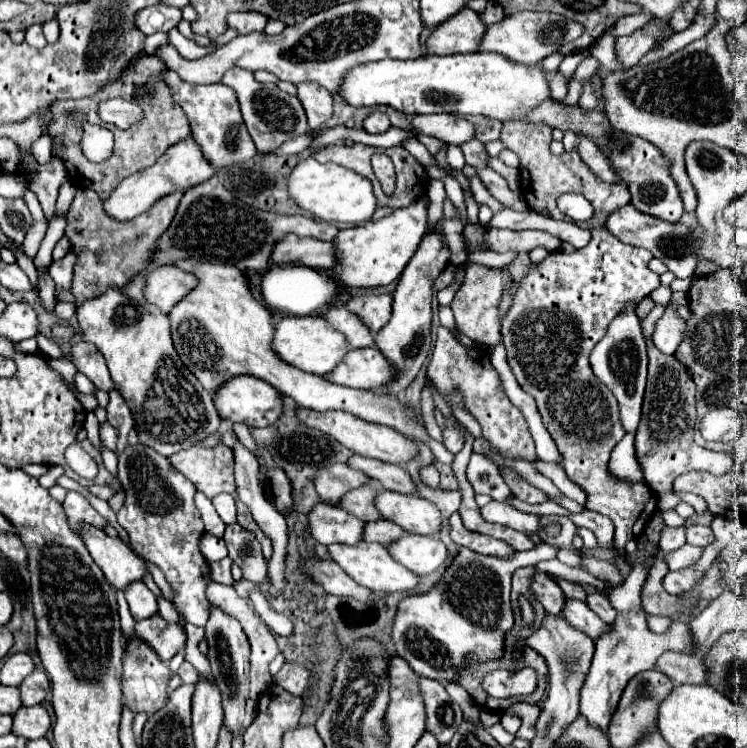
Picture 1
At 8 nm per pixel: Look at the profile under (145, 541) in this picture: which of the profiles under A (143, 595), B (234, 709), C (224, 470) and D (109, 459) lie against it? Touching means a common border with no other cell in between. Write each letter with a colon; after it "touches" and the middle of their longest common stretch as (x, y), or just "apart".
A: apart
B: touches (209, 615)
C: touches (182, 474)
D: touches (116, 465)

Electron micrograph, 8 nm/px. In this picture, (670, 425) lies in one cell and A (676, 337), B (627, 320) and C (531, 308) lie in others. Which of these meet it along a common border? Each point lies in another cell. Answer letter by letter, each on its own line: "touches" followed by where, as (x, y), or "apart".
A: touches (658, 349)
B: touches (645, 384)
C: touches (649, 486)

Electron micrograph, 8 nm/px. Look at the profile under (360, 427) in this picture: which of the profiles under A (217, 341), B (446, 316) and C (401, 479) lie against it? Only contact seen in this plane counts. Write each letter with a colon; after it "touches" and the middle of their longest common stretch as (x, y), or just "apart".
A: touches (353, 415)
B: apart
C: touches (377, 459)

